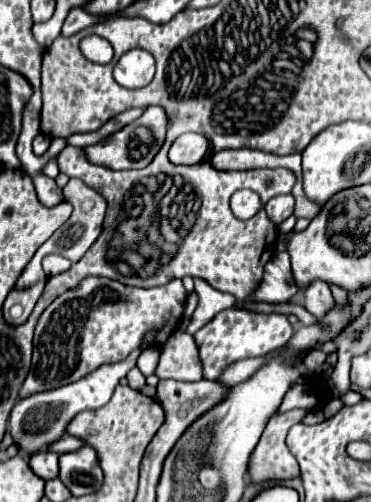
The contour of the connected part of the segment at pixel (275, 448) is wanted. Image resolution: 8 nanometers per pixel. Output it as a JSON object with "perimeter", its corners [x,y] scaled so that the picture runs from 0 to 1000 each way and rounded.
{"perimeter":[[[782,817],[722,837],[695,888],[674,908],[668,952],[679,964],[809,952],[809,928],[771,888],[771,865],[782,849],[814,841],[830,821],[836,817]]]}

